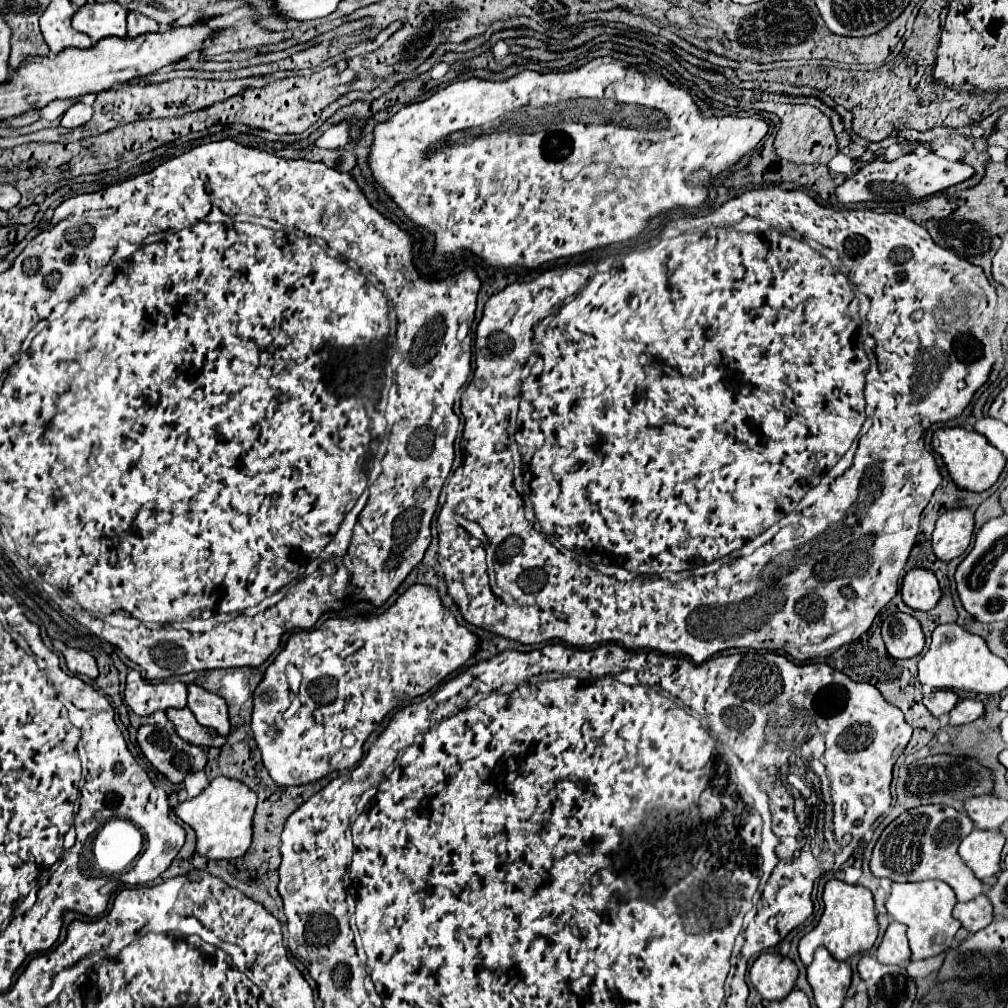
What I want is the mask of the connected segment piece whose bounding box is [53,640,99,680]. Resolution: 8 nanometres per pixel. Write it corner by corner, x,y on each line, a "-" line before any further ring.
53,640
53,648
57,652
63,654
65,662
67,662
67,668
73,672
73,674
83,674
91,680
97,678
97,664
95,664
95,658
91,654
87,654
85,650
79,650
79,648
71,648
59,640

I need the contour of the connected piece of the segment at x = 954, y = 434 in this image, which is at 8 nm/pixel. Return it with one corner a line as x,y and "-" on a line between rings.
943,428
933,434
931,440
933,450
943,458
949,476
957,484
957,488
967,488
969,492
985,492
989,490
1001,476
1005,468
1005,456
997,452
985,436
977,432
969,432
965,428

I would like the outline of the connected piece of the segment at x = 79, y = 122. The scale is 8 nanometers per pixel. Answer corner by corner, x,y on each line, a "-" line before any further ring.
77,102
75,106
71,106
71,108
65,112
65,116
61,118
61,126
63,126
63,128
83,126
83,124
87,124
87,122
91,120
91,114
93,114
91,106

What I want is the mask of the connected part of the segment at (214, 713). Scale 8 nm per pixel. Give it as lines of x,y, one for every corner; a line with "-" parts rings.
189,684
189,710
197,718
199,724
205,724
209,728
215,728
221,736
229,736
231,724
227,714
227,704
221,696
207,692
201,686

